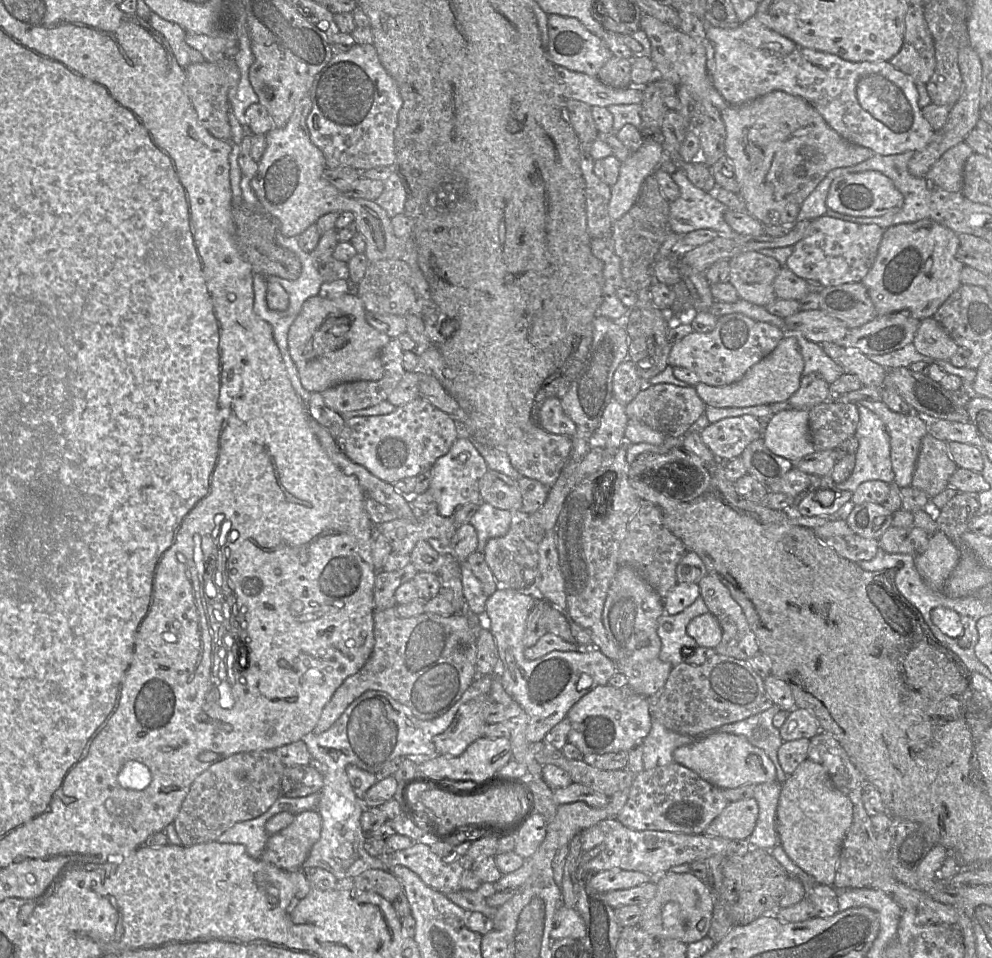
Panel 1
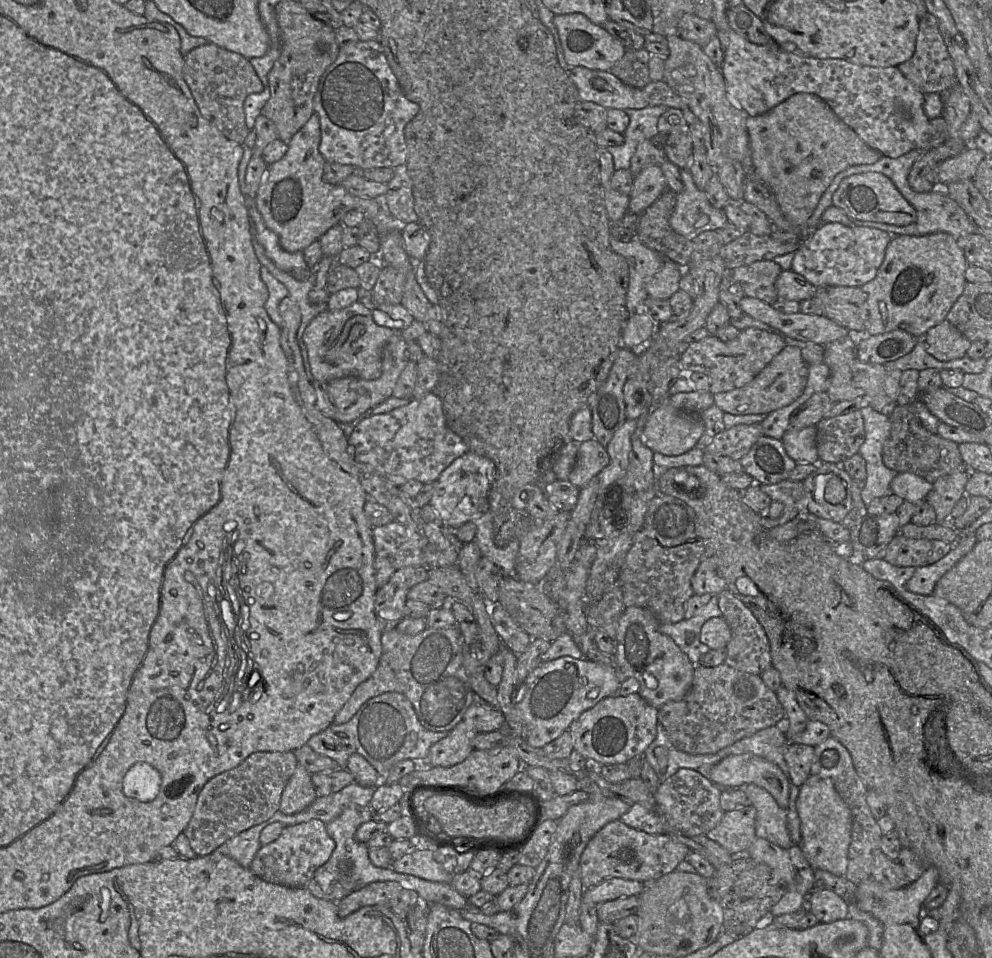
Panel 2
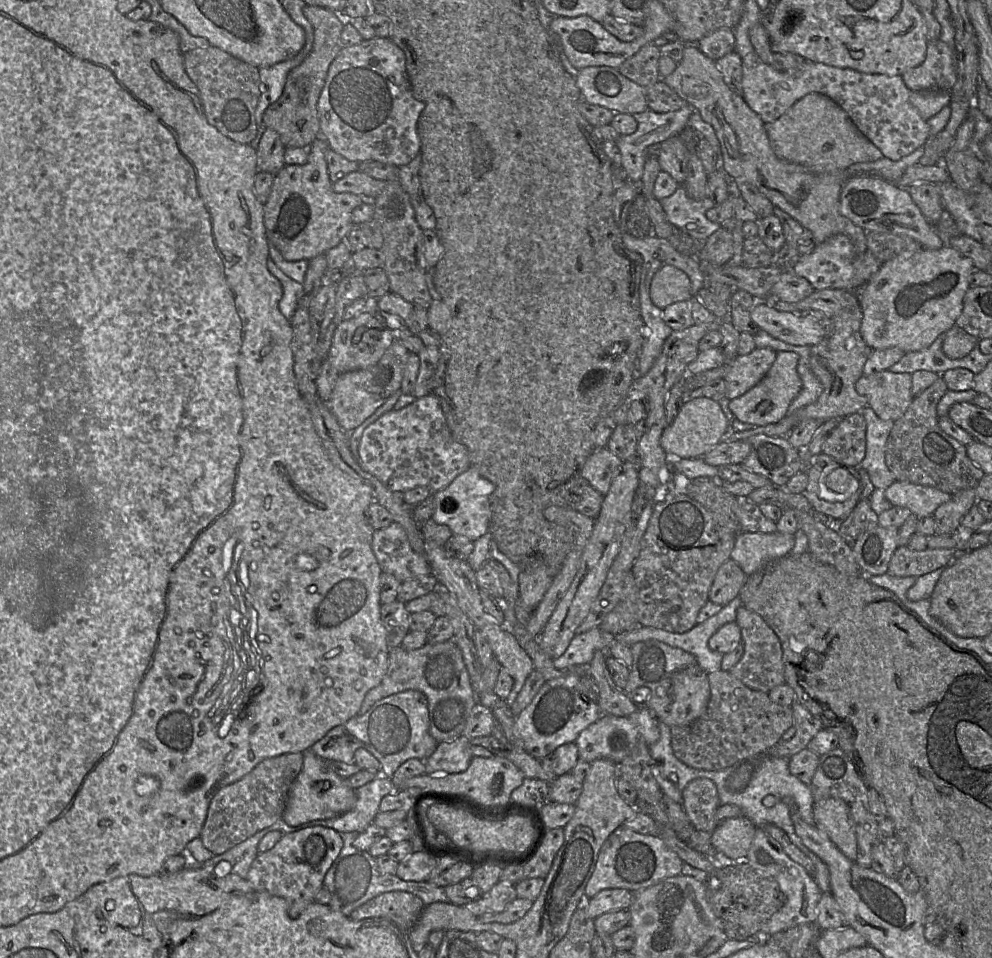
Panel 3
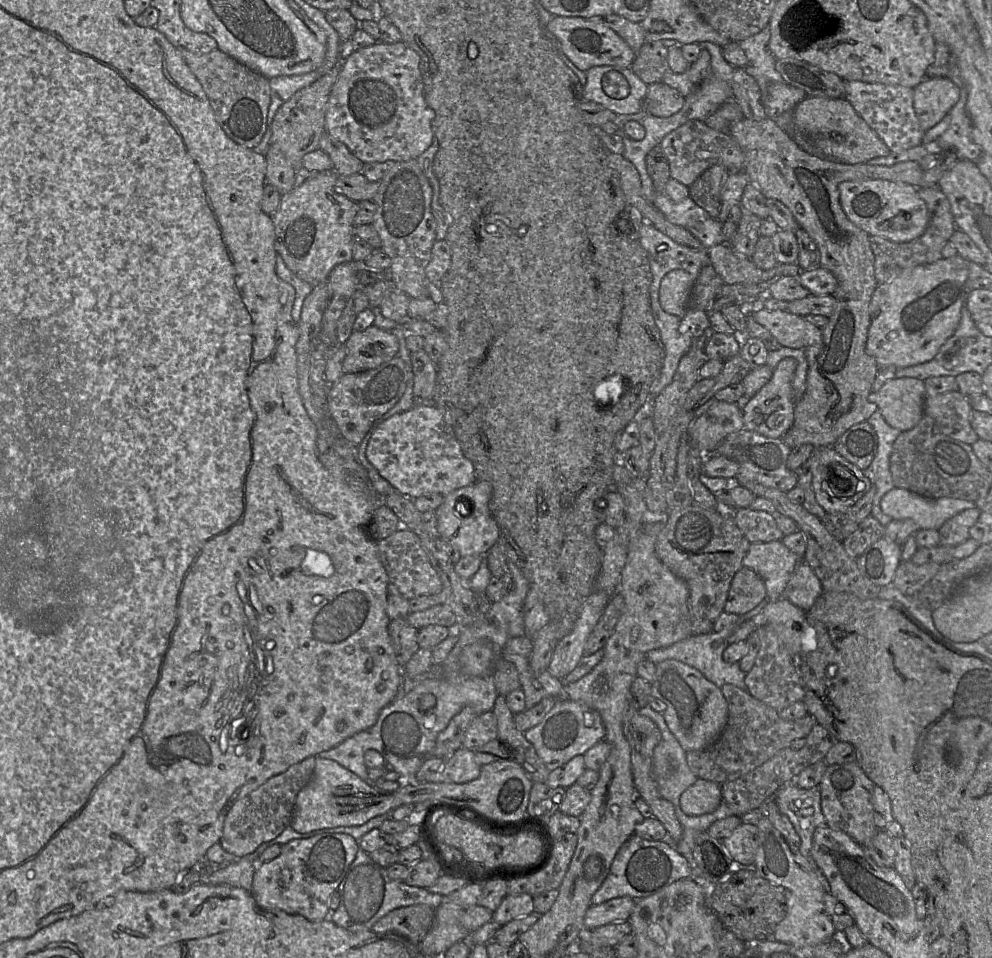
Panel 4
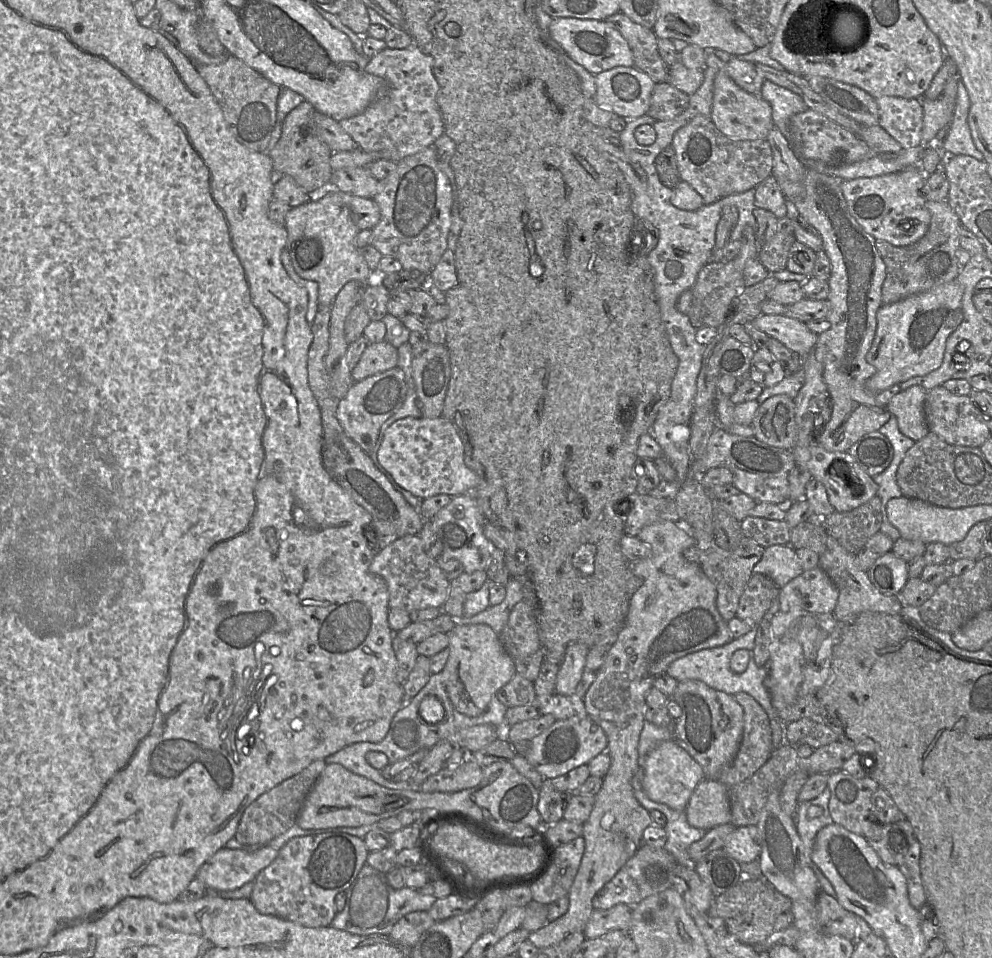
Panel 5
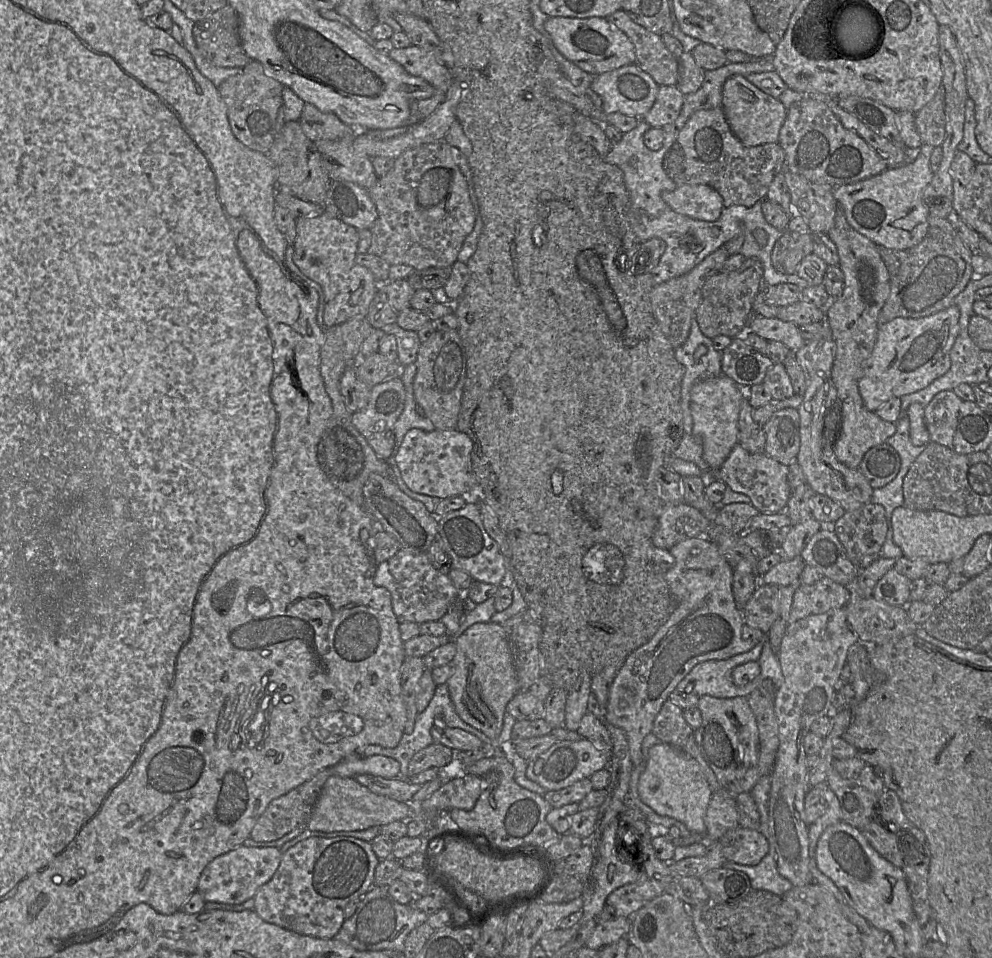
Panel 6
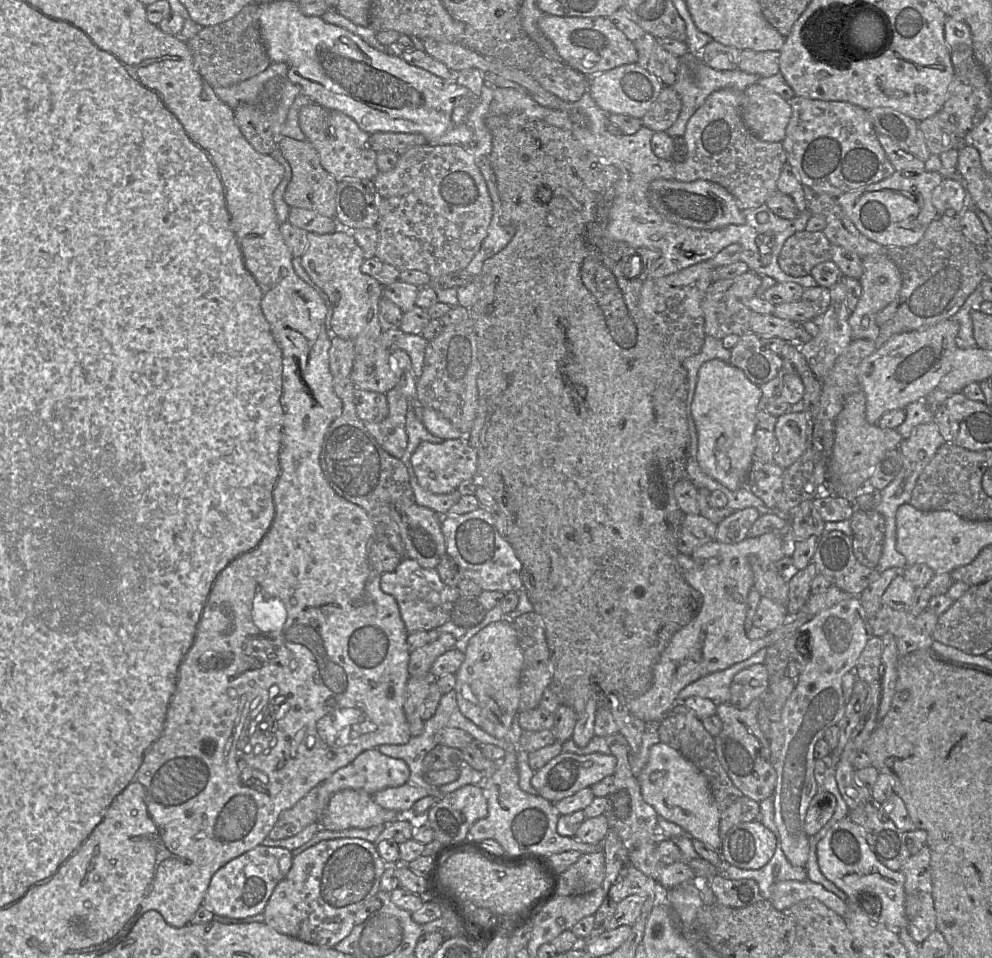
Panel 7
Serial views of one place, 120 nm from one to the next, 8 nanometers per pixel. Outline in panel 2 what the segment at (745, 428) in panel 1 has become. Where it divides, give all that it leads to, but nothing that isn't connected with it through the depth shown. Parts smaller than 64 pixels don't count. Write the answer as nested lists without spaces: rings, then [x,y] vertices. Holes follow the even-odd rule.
[[[761,423],[736,425],[715,435],[704,451],[739,461],[762,435]]]

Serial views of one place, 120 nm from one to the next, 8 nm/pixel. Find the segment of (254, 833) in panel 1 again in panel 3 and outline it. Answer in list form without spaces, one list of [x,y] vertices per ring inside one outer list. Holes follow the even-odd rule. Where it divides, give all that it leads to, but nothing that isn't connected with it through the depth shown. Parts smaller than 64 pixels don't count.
[[[268,828],[257,832],[228,851],[214,855],[208,860],[208,862],[212,862],[208,870],[210,872],[218,872],[220,876],[237,874],[239,877],[246,879],[248,870],[259,853],[258,844],[268,833]]]

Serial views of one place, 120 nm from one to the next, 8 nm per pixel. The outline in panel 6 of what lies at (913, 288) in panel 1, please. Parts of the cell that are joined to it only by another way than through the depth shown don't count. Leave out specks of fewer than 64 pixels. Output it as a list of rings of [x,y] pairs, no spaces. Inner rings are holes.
[[[953,304],[930,316],[922,318],[898,317],[879,326],[876,343],[866,361],[863,376],[858,382],[858,389],[864,406],[869,411],[875,412],[889,399],[901,398],[917,392],[944,375],[951,366],[950,351],[959,333],[959,316],[959,309]]]

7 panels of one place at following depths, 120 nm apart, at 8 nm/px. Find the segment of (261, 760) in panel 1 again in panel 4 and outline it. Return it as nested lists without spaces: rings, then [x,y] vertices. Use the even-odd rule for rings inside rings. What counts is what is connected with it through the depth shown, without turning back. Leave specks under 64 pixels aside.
[[[316,756],[305,758],[236,800],[225,818],[220,838],[222,848],[237,857],[244,857],[252,854],[262,843],[272,841],[279,836],[290,825],[297,795],[311,779],[315,763]]]

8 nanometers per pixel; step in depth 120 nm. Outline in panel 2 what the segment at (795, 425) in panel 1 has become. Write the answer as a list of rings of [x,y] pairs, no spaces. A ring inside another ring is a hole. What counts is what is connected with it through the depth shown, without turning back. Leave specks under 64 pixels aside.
[[[816,425],[802,429],[790,427],[781,440],[789,457],[797,463],[818,463],[820,459],[816,447],[816,434]]]

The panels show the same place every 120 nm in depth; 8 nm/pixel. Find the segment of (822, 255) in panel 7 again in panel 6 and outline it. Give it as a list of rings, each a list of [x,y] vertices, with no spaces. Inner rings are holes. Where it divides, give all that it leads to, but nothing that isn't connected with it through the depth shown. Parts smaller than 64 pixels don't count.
[[[784,231],[772,249],[772,265],[782,274],[795,274],[804,257],[813,254],[813,249],[812,233]]]

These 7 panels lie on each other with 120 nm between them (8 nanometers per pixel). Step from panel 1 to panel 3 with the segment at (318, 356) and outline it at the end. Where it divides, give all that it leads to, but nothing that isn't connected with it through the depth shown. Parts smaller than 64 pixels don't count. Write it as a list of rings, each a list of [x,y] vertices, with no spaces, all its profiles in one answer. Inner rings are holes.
[[[368,312],[343,319],[335,328],[327,358],[339,373],[367,369],[378,363],[397,335]]]

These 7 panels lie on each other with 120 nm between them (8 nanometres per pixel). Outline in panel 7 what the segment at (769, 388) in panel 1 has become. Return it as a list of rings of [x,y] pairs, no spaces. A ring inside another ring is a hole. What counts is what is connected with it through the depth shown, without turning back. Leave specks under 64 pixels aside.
[[[788,412],[777,418],[778,448],[774,462],[786,469],[802,457],[811,443],[811,419],[807,412]]]

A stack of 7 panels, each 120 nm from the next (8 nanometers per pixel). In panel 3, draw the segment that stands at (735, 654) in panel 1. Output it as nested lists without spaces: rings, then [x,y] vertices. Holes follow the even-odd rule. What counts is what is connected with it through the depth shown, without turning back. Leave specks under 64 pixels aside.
[[[744,606],[737,609],[735,623],[740,627],[743,655],[730,673],[748,688],[763,693],[785,684],[783,651],[775,632],[760,615]]]

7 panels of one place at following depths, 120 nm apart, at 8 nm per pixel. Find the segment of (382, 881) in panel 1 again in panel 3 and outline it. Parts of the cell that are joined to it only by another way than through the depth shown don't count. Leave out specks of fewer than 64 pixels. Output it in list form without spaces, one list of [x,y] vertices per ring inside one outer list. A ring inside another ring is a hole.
[[[405,891],[382,893],[355,909],[350,919],[360,921],[368,918],[383,918],[395,923],[403,932],[408,932],[418,921],[425,904]]]

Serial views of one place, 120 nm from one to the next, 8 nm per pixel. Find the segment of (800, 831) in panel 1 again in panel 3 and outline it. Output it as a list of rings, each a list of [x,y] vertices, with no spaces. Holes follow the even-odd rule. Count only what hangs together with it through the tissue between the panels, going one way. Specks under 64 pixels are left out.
[[[839,798],[814,802],[813,818],[813,824],[825,832],[848,859],[855,861],[857,838],[847,804]]]

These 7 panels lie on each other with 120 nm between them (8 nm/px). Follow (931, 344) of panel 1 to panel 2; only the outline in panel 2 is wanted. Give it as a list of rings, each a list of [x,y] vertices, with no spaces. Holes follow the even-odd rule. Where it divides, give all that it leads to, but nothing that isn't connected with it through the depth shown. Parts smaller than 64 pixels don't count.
[[[947,320],[930,328],[921,339],[930,355],[945,362],[963,358],[972,344]]]

